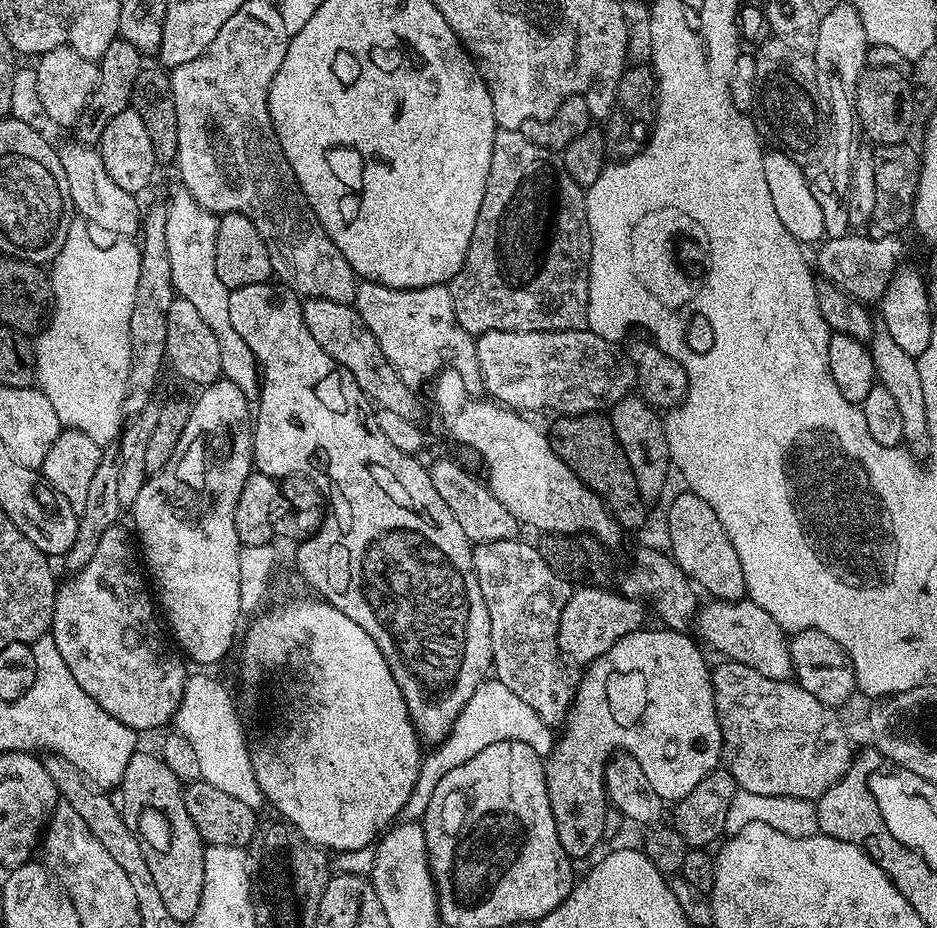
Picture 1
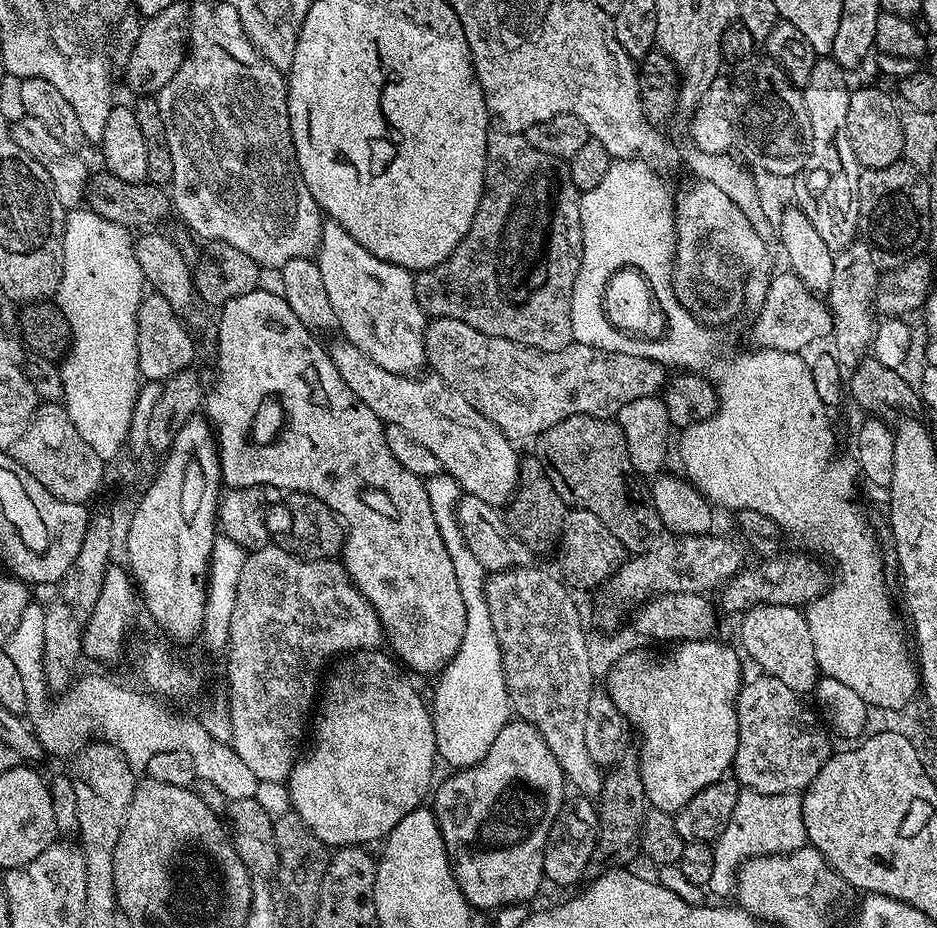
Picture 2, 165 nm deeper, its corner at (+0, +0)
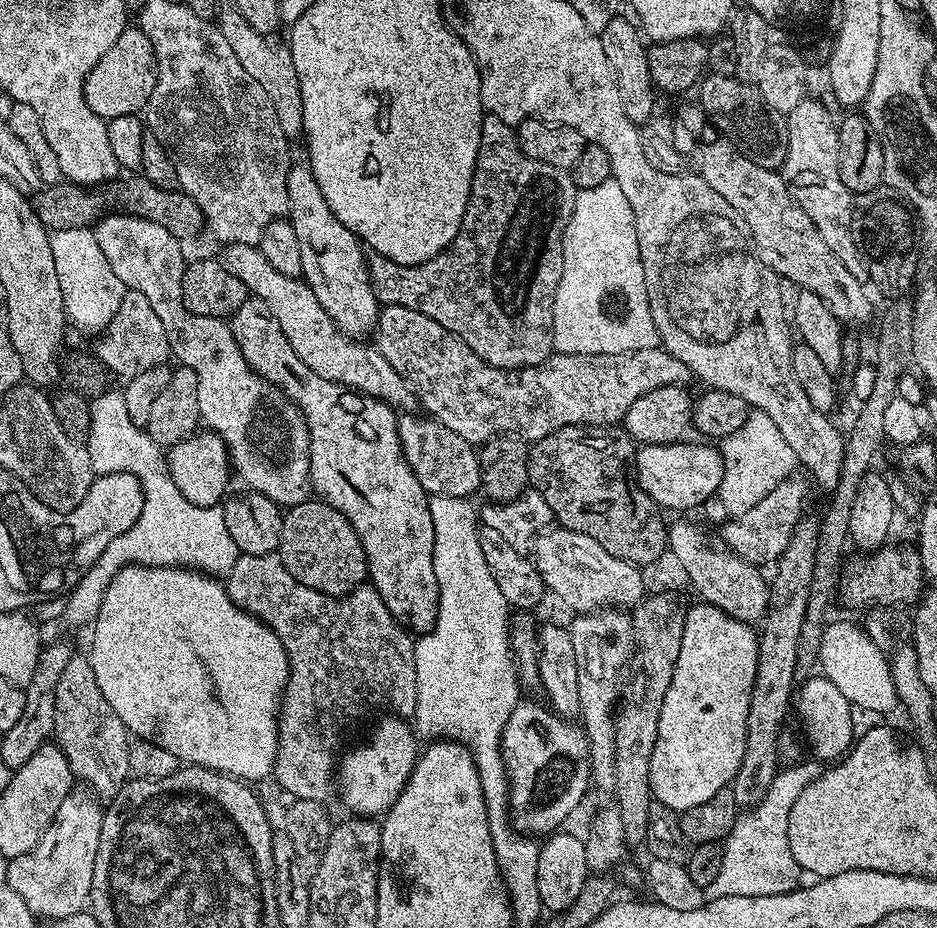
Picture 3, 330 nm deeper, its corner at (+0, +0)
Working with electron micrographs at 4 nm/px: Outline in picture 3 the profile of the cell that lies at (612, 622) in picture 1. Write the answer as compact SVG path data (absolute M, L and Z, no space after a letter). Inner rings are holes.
M789 478L777 484L758 506L750 506L750 510L733 515L732 520L720 536L723 547L731 550L735 556L742 558L748 564L757 566L771 565L776 562L783 551L790 546L791 536L801 527L804 507L808 504L808 484L804 480Z

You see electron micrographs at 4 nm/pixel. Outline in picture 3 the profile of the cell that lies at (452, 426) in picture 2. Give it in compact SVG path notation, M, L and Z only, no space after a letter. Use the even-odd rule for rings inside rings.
M230 244L223 251L222 259L230 270L230 274L239 278L255 299L266 302L266 306L270 306L270 314L276 319L278 326L282 326L282 334L286 334L286 342L290 342L290 346L294 346L294 354L298 354L298 358L302 358L302 362L306 362L306 366L310 366L310 370L314 370L314 374L335 384L343 384L346 388L363 392L365 396L372 396L375 400L383 400L393 406L399 406L407 398L408 392L410 396L410 385L407 379L401 376L398 370L394 370L394 366L390 366L390 362L386 362L386 358L381 352L377 352L375 347L368 345L367 348L364 342L347 336L330 318L330 314L326 314L326 310L322 310L322 302L318 302L318 298L314 298L314 290L310 290L310 286L305 284L303 279L278 274L278 270L274 270L274 266L270 266L270 262L266 262L259 247L251 244Z

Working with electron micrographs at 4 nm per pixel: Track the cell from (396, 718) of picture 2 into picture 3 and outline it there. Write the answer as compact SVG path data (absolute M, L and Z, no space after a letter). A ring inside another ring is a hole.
M389 715L381 720L384 721L377 726L376 737L369 744L364 744L353 752L345 751L338 760L339 791L340 788L344 791L344 800L352 811L349 813L360 818L383 817L394 806L422 751L421 745L416 745L417 733L407 719Z

